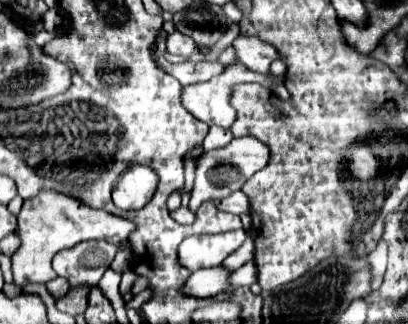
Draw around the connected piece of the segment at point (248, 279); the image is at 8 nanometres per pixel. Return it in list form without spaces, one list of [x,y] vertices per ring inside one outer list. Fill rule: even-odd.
[[[246,262],[240,266],[236,272],[230,274],[230,286],[232,288],[242,288],[242,286],[252,286],[256,282],[256,266],[254,262]]]

